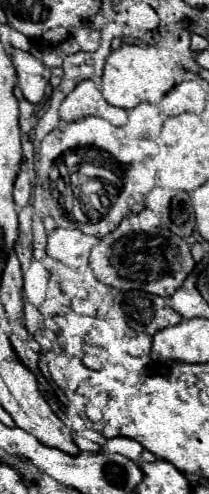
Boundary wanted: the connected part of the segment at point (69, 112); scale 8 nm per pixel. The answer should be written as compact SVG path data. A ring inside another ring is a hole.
M82 80L62 102L60 116L64 120L78 120L88 114L98 114L116 126L122 126L128 120L128 112L112 106L92 80Z

